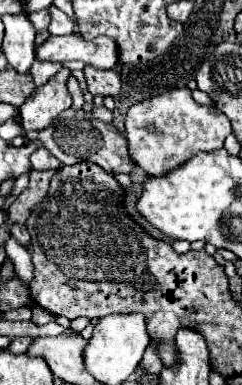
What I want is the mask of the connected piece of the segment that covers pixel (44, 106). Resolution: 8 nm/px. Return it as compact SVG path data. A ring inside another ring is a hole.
M62 68L56 76L52 76L44 86L36 88L26 102L20 106L20 116L24 124L24 138L26 132L32 130L42 130L54 116L64 112L66 108L72 106L72 94L68 92L68 78L72 72L68 68Z

